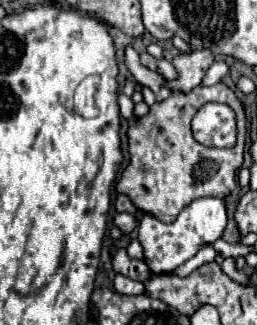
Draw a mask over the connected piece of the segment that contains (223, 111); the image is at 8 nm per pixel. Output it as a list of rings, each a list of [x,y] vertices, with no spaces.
[[[203,104],[193,118],[193,136],[203,146],[231,148],[237,142],[235,112],[227,104]]]

